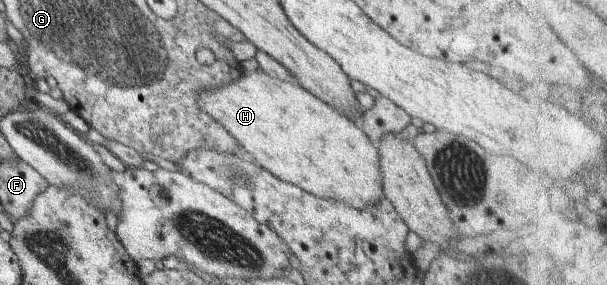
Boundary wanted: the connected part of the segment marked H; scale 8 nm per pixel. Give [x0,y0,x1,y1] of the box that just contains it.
[197,68,384,210]

